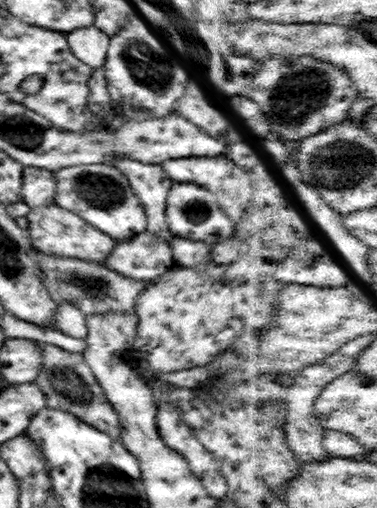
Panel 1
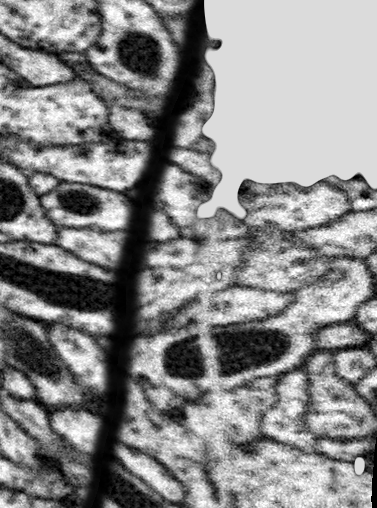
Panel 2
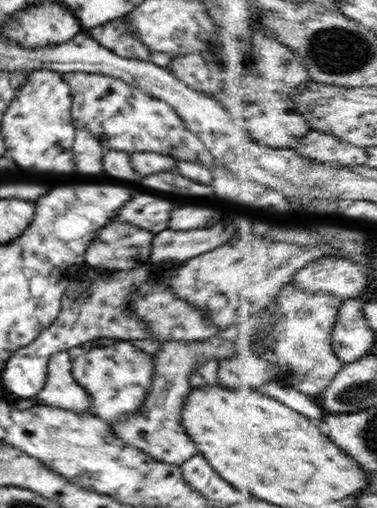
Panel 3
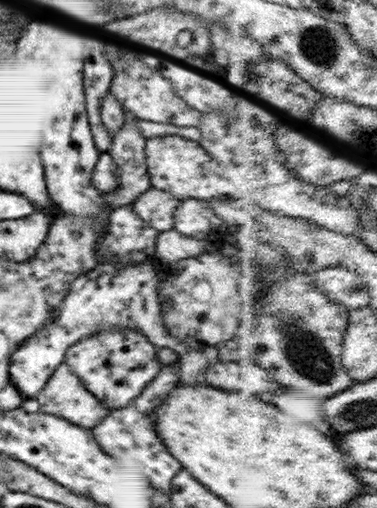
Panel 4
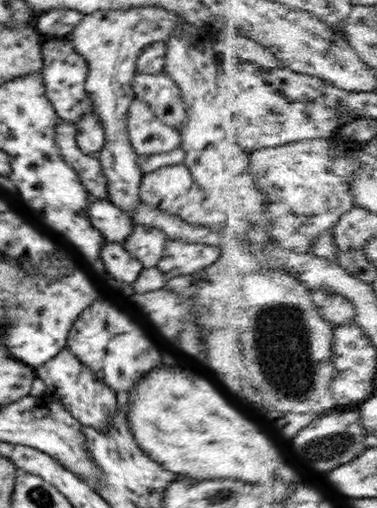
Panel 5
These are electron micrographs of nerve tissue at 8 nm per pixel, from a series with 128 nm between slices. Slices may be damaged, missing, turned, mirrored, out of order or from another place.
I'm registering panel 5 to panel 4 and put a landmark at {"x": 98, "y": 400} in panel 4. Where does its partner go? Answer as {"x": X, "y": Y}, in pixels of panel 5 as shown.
{"x": 99, "y": 389}

